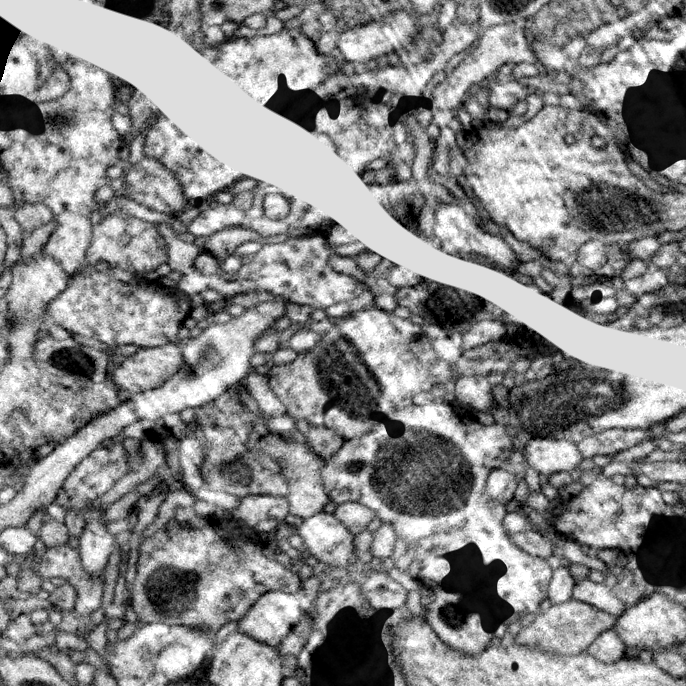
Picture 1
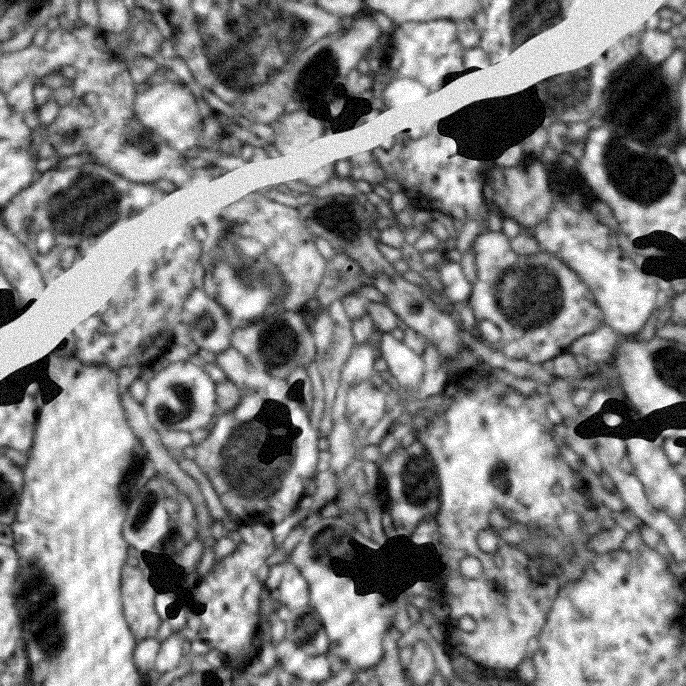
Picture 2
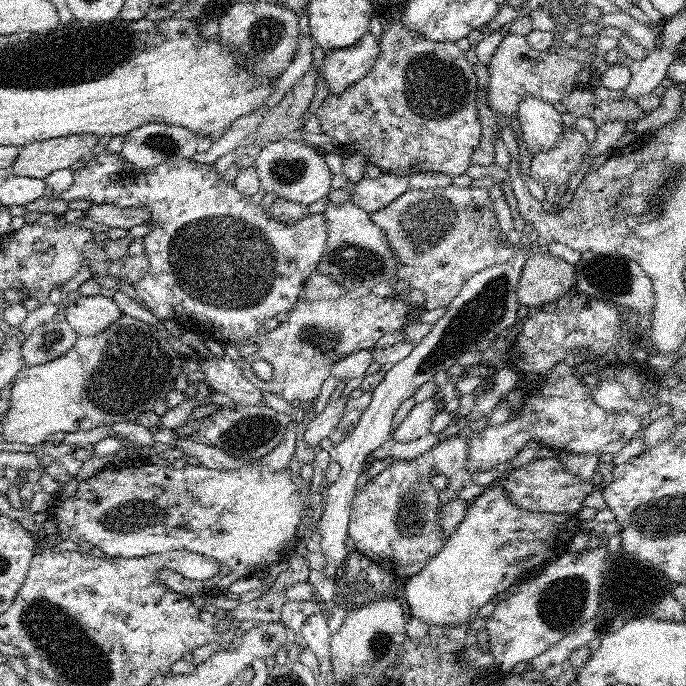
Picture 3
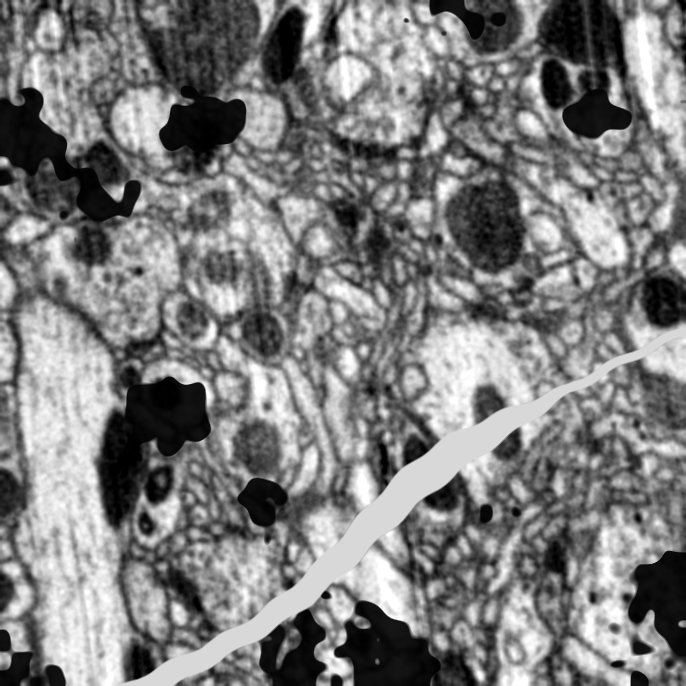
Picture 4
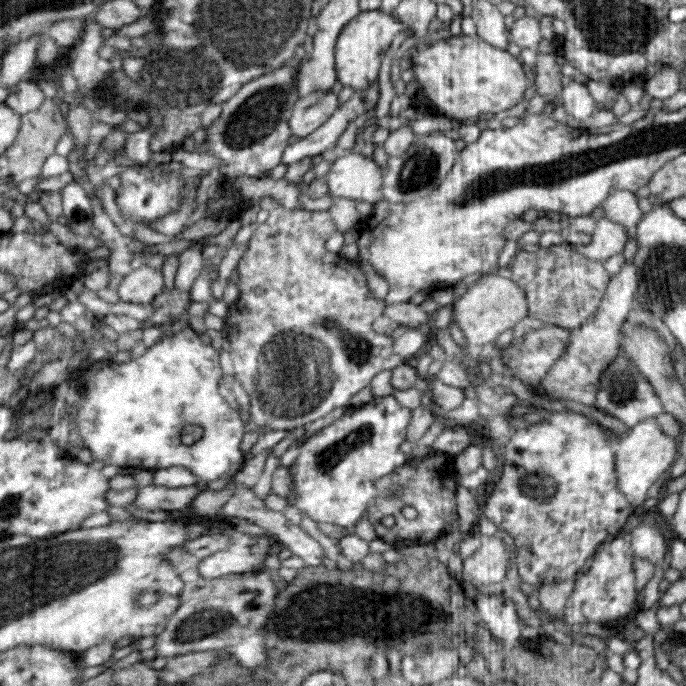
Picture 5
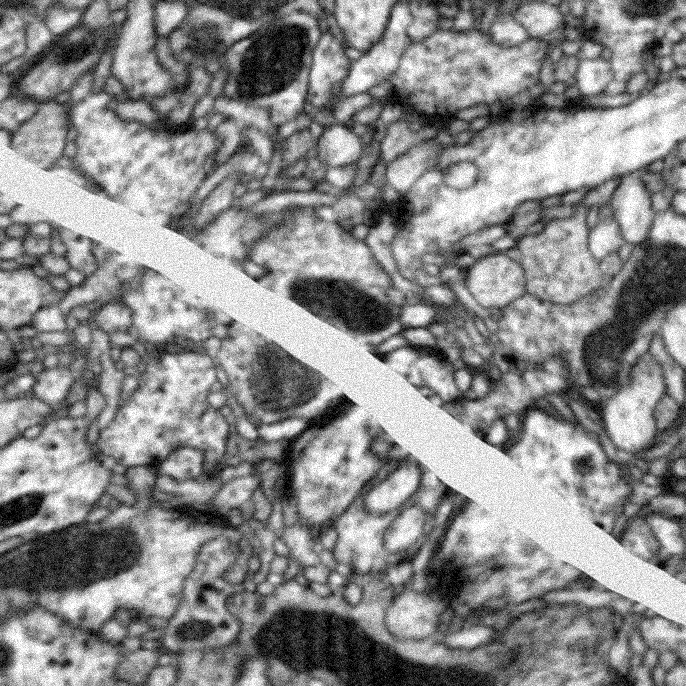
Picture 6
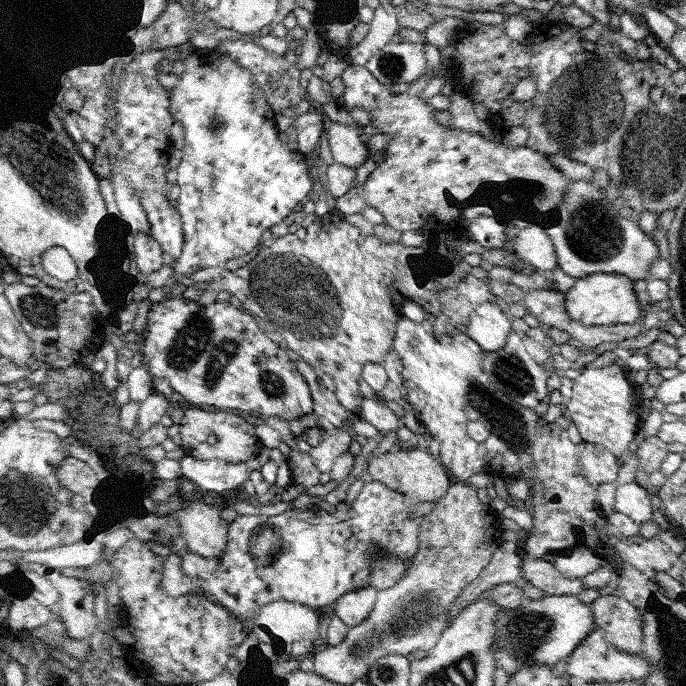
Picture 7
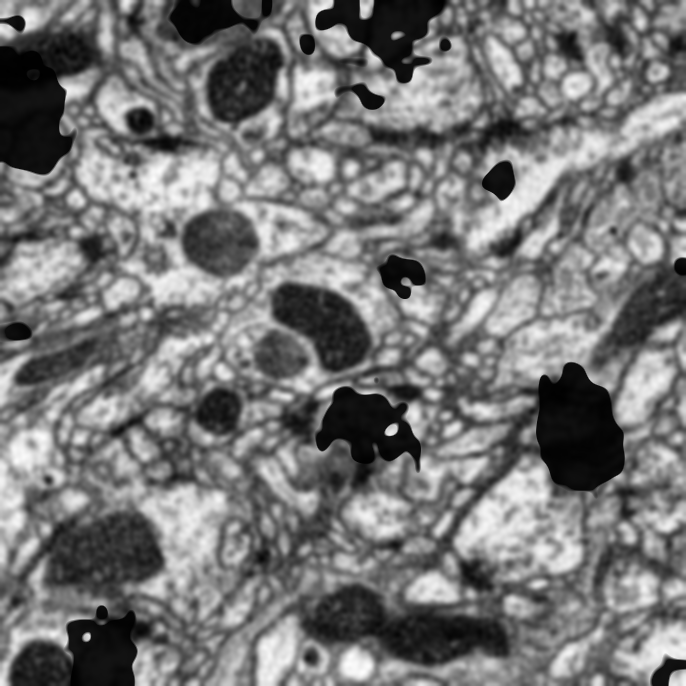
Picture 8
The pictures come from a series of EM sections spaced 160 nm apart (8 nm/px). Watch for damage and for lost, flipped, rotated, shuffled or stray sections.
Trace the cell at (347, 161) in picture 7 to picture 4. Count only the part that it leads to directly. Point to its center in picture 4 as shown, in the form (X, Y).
(346, 611)

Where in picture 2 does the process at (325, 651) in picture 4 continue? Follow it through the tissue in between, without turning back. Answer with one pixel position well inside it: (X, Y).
(302, 666)

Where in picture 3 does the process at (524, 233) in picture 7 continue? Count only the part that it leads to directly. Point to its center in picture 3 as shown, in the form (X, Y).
(342, 67)

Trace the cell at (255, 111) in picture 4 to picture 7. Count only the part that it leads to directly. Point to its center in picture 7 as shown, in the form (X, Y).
(413, 472)

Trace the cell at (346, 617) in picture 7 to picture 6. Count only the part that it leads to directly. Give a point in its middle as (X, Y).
(595, 344)

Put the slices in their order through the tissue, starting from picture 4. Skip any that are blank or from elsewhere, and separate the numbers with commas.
4, 2, 3, 1, 8, 6, 5, 7

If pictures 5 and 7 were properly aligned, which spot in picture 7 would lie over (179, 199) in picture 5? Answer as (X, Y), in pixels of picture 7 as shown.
(433, 151)

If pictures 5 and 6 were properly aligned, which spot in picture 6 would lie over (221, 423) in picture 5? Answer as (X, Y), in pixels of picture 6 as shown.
(211, 425)

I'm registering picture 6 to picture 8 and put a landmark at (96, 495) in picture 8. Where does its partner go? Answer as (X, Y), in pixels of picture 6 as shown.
(107, 503)

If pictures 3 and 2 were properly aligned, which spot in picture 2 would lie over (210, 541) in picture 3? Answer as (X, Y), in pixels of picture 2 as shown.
(542, 526)

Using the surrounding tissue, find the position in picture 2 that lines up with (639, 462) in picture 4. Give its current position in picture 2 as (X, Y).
(630, 522)

